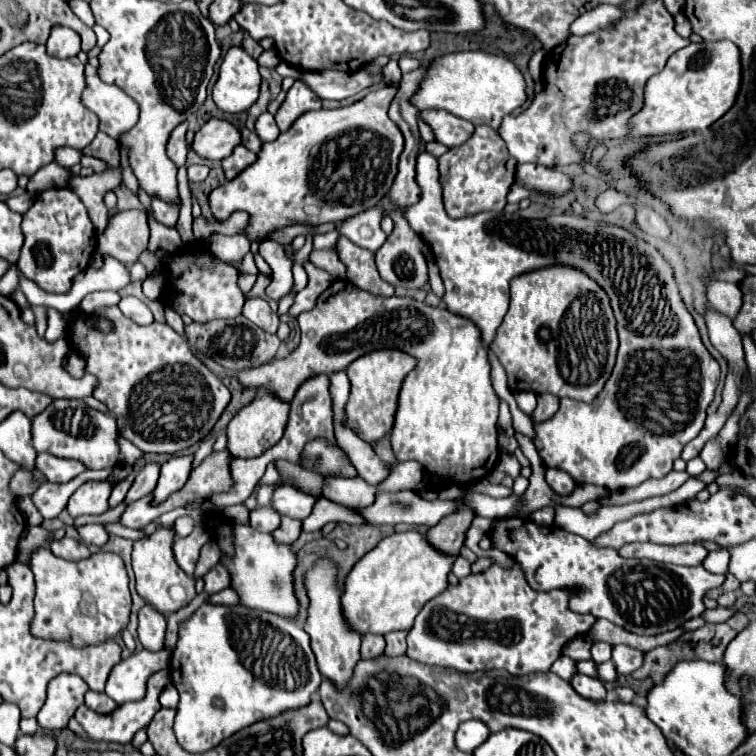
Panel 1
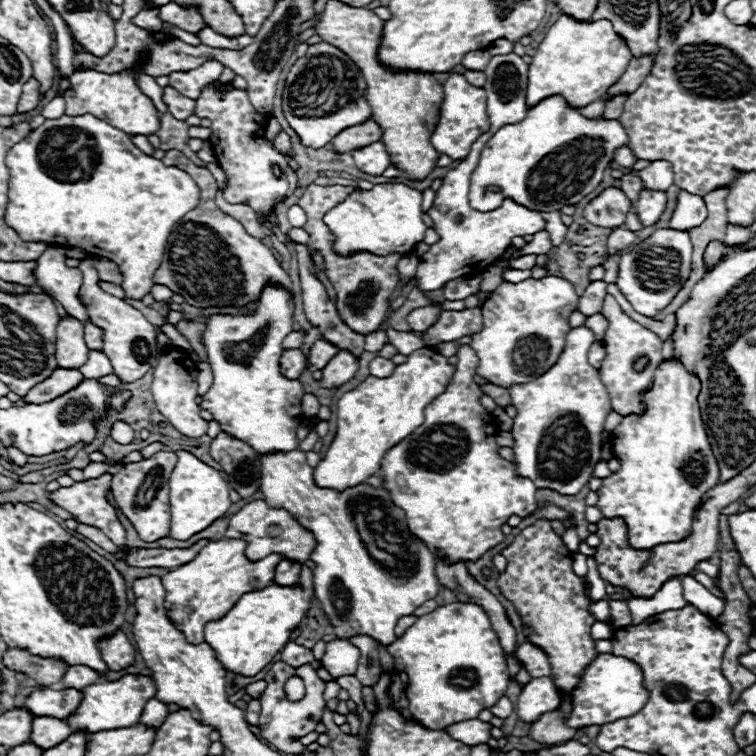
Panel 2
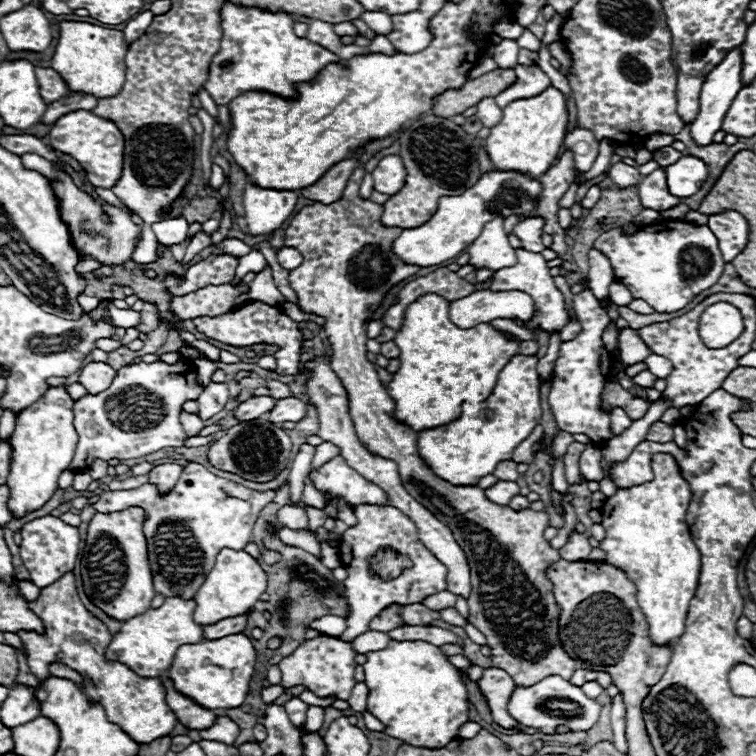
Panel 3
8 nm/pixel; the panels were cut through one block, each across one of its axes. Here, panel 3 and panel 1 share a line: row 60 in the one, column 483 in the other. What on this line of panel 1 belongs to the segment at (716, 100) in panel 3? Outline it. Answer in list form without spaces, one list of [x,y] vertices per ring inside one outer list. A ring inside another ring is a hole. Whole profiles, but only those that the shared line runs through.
[[[468,720],[464,724],[460,724],[458,732],[456,732],[456,746],[462,752],[474,752],[474,748],[478,748],[486,738],[490,736],[488,726],[482,720]]]

